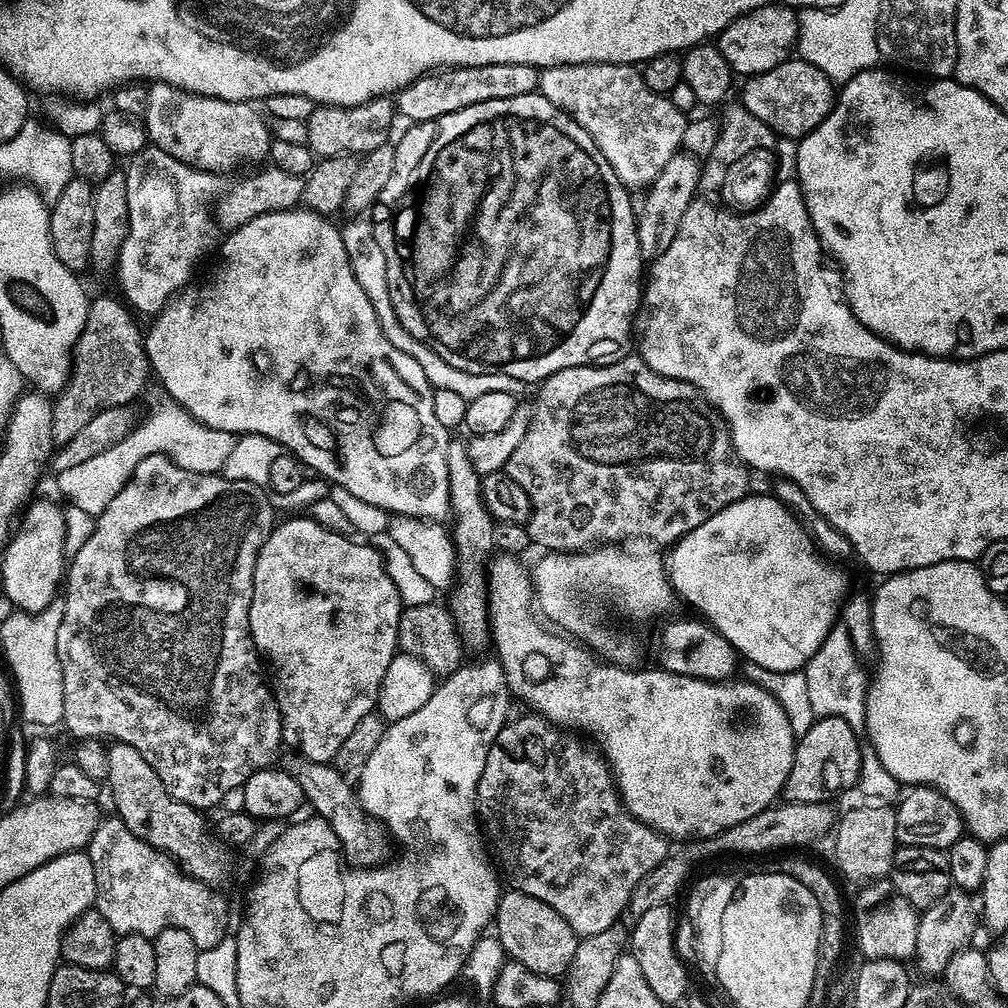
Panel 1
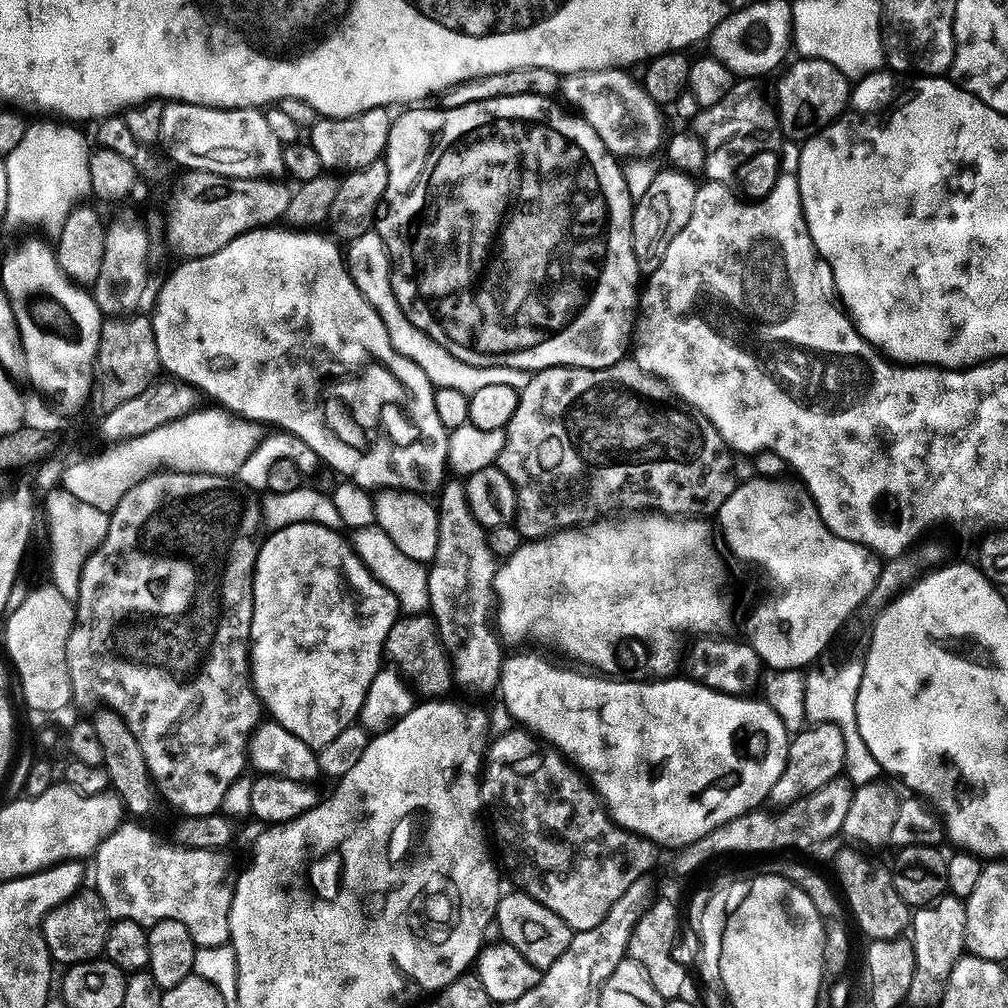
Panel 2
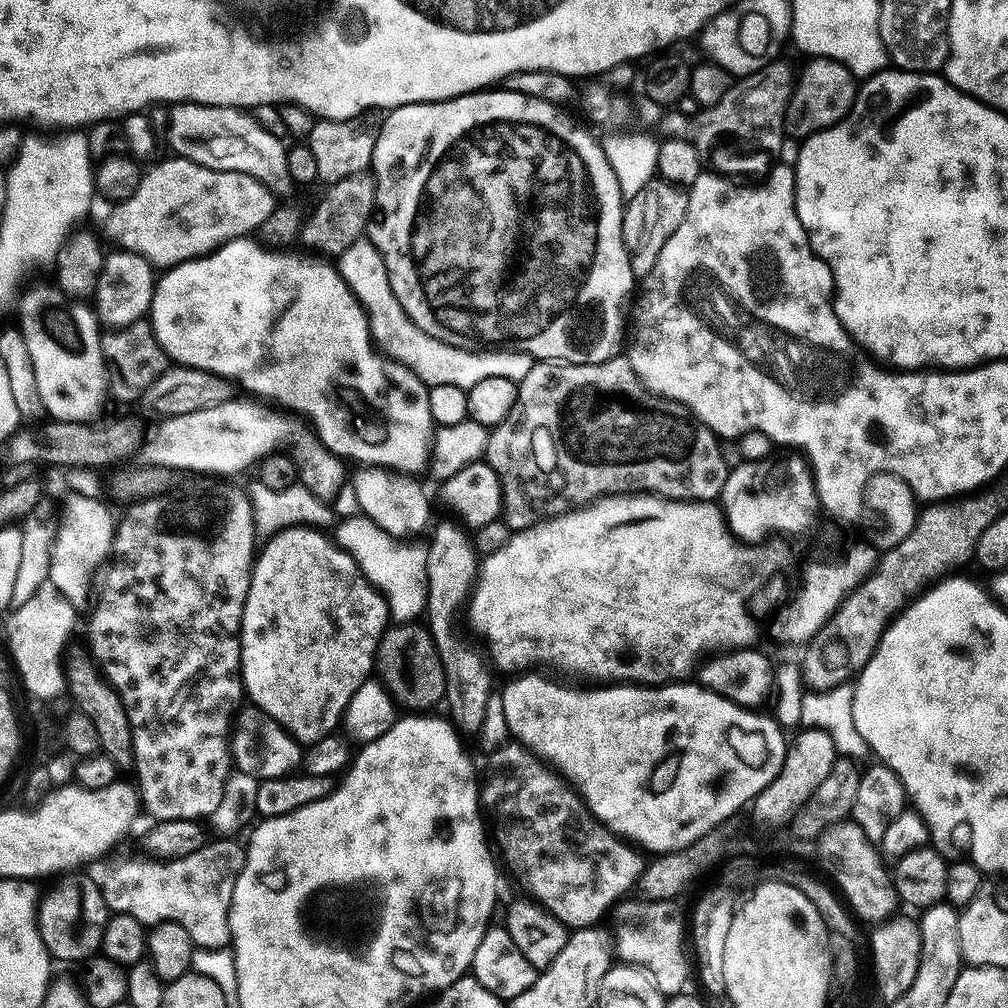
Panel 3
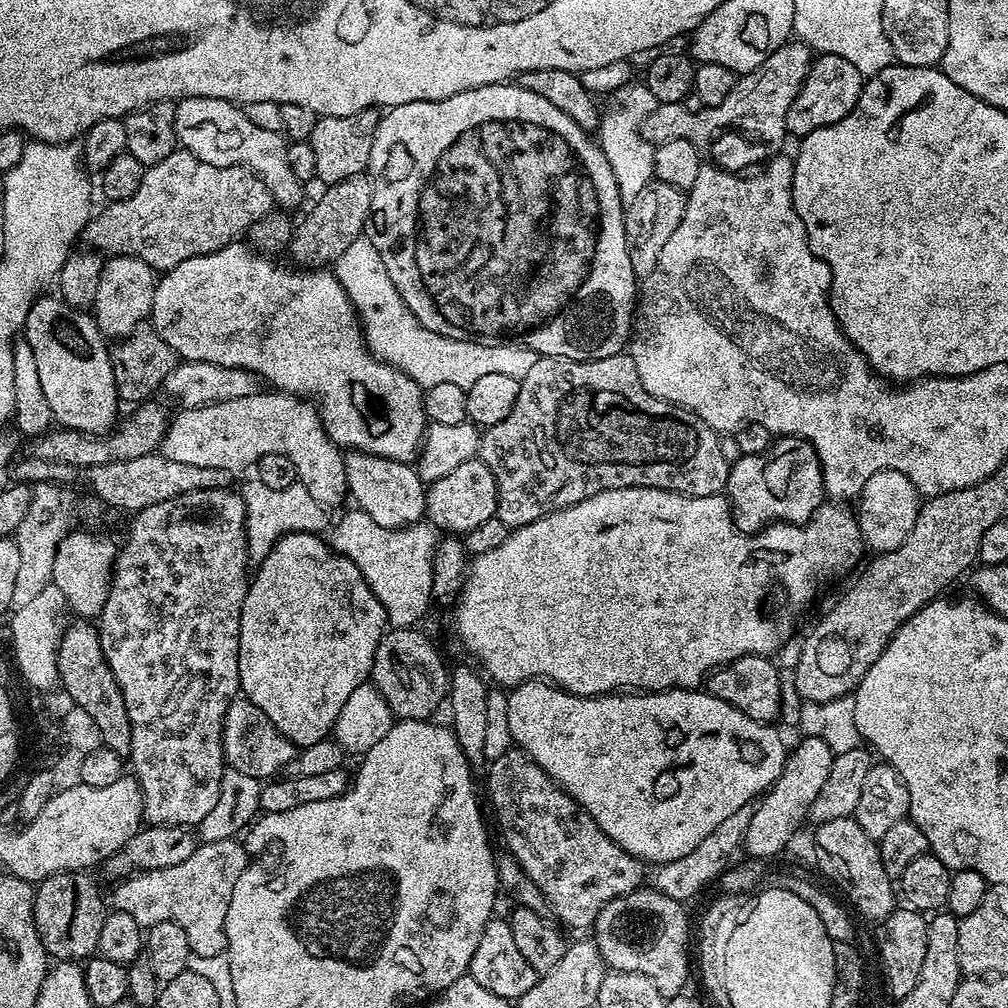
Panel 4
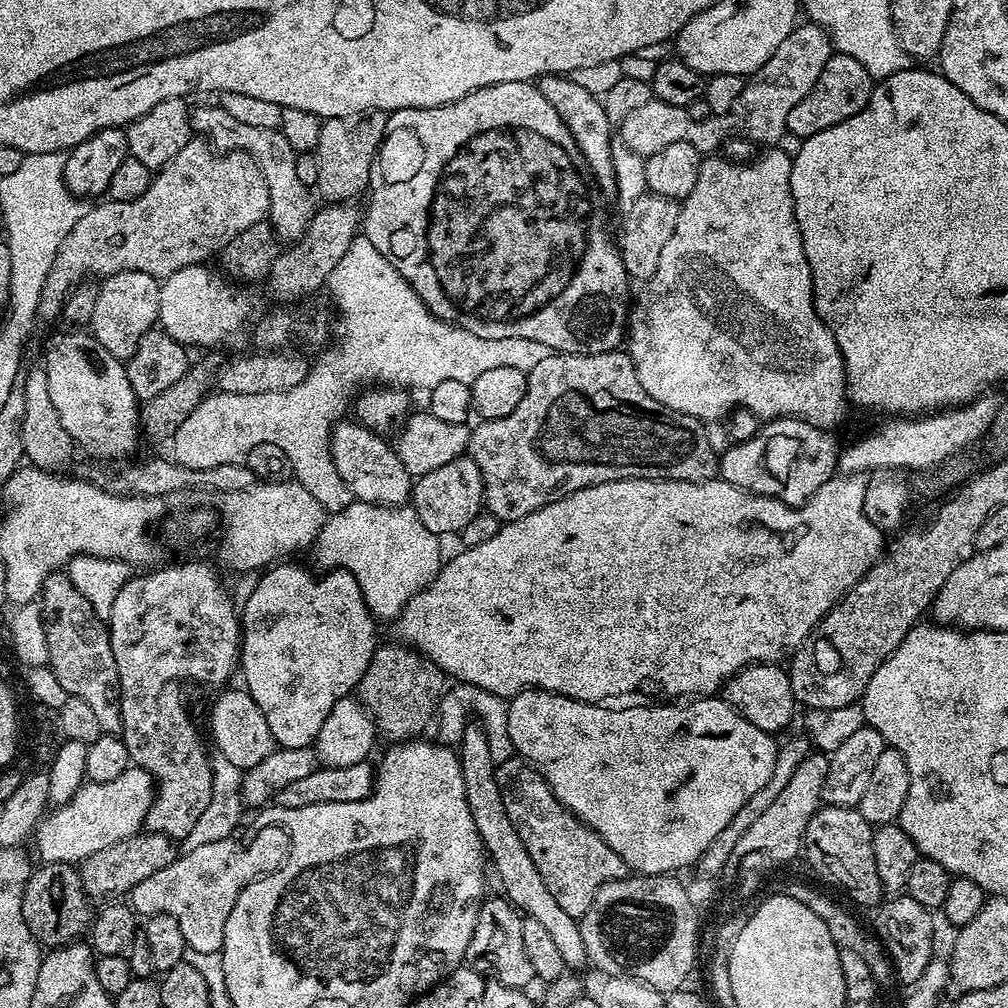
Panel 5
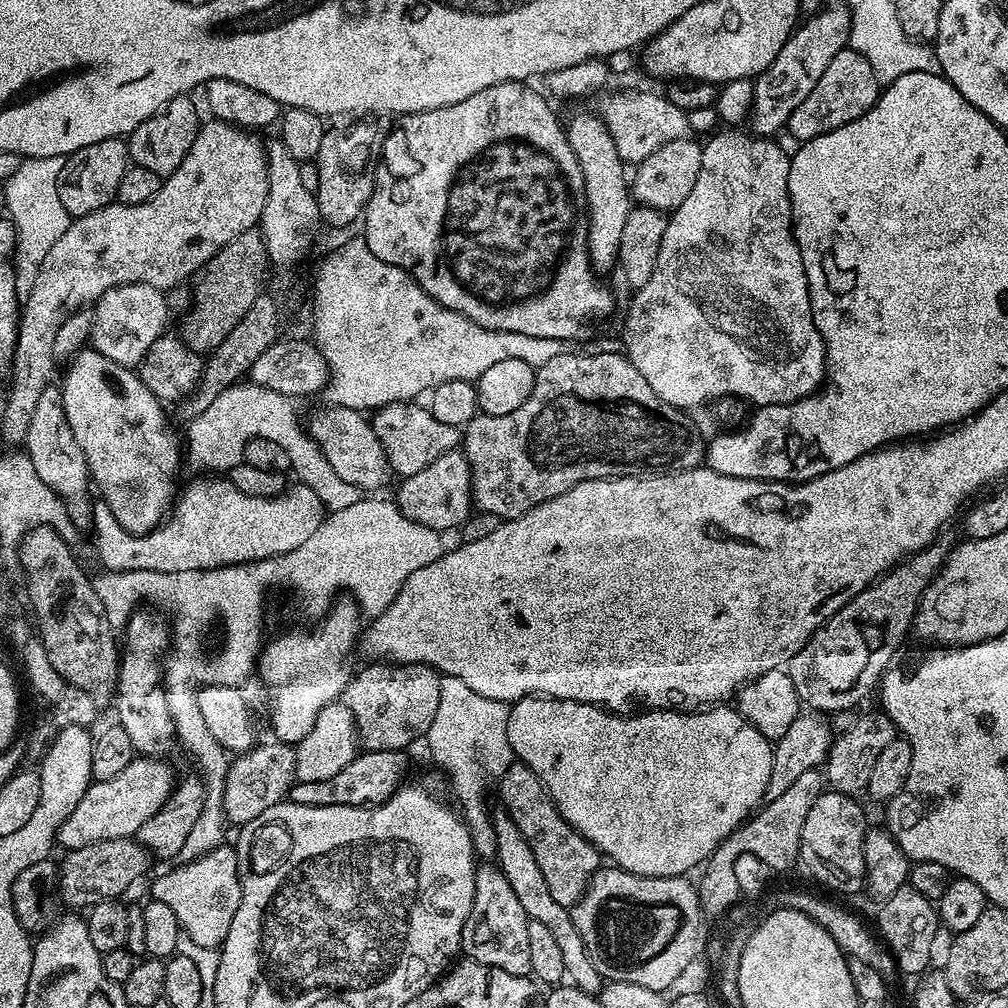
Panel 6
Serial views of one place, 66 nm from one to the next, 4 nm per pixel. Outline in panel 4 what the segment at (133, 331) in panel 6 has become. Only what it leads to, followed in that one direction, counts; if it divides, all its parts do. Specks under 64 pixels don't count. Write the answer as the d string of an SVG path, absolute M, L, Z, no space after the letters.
M113 256L103 265L94 303L94 319L105 337L129 336L149 319L157 279L157 273L150 265L133 256Z

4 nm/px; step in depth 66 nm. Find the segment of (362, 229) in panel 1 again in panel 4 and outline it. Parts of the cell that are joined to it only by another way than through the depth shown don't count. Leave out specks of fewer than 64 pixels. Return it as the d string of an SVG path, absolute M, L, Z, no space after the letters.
M361 234L350 242L349 248L334 262L334 275L356 307L368 351L376 359L406 373L423 389L438 386L438 382L454 382L467 389L485 374L510 374L522 378L530 374L530 366L534 366L538 359L534 350L515 342L455 340L434 330L426 330L398 294L382 262L382 254L374 250L367 235Z

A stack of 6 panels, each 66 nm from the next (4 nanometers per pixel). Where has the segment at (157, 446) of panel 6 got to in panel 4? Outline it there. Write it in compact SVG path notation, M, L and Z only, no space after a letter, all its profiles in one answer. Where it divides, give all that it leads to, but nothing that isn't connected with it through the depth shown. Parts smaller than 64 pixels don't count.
M48 295L34 301L22 329L23 339L27 340L30 350L34 350L34 362L38 362L42 394L46 394L46 402L50 402L53 417L64 420L64 428L103 434L118 420L118 393L109 345L87 311L72 308L59 295Z

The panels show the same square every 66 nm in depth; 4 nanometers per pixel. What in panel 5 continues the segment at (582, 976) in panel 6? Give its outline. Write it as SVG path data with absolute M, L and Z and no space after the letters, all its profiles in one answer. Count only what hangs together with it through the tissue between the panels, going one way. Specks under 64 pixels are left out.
M470 722L466 726L466 730L462 730L462 738L458 745L458 755L462 766L462 778L466 782L466 802L470 806L470 814L474 818L474 826L484 844L491 871L493 868L496 871L497 878L500 879L501 889L499 888L499 891L527 919L539 922L549 932L550 939L556 943L558 951L562 954L562 962L565 969L576 970L572 968L585 967L588 964L588 955L586 954L586 942L582 942L579 919L566 914L566 910L562 910L562 906L558 906L554 894L550 894L550 889L546 886L546 882L542 882L542 874L538 874L538 866L534 866L534 861L530 858L530 853L526 851L526 846L522 846L522 838L518 838L518 830L514 830L514 822L510 822L510 817L506 814L506 806L502 806L502 794L496 781L496 763L492 761L490 742L486 738L484 727L479 722Z

